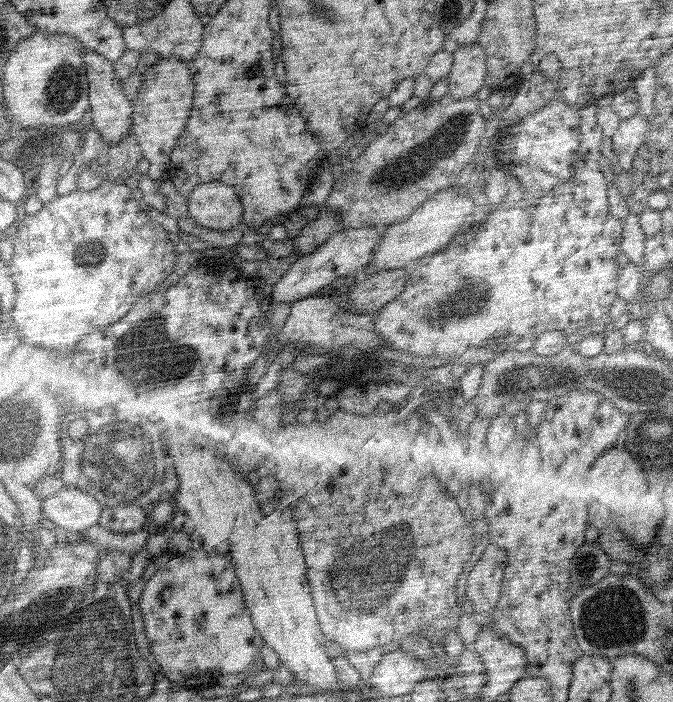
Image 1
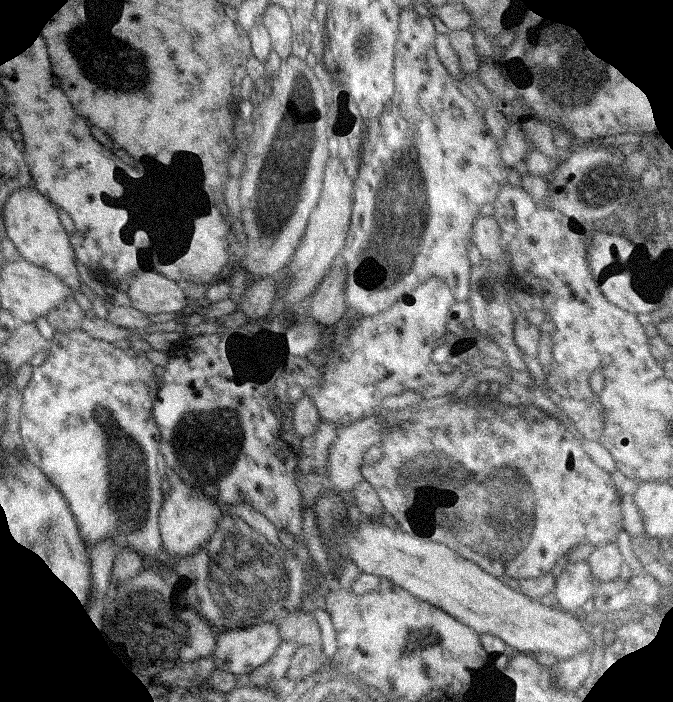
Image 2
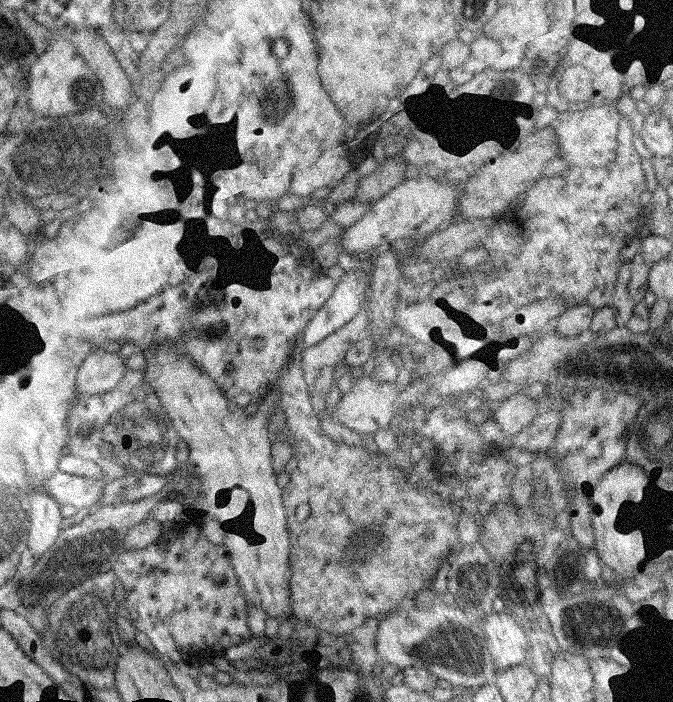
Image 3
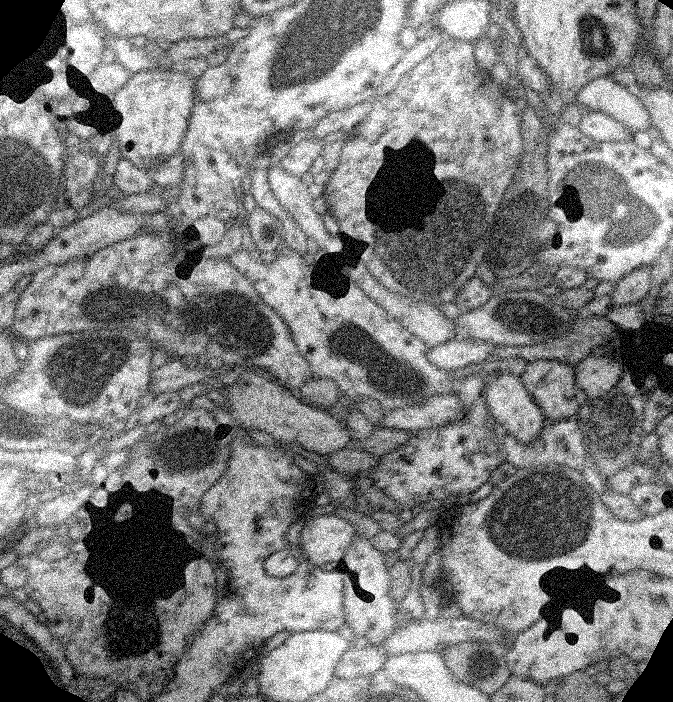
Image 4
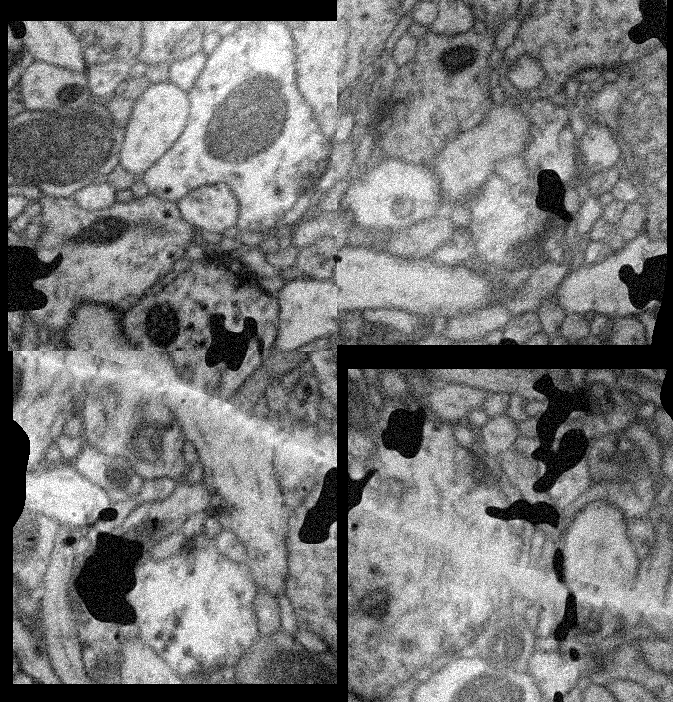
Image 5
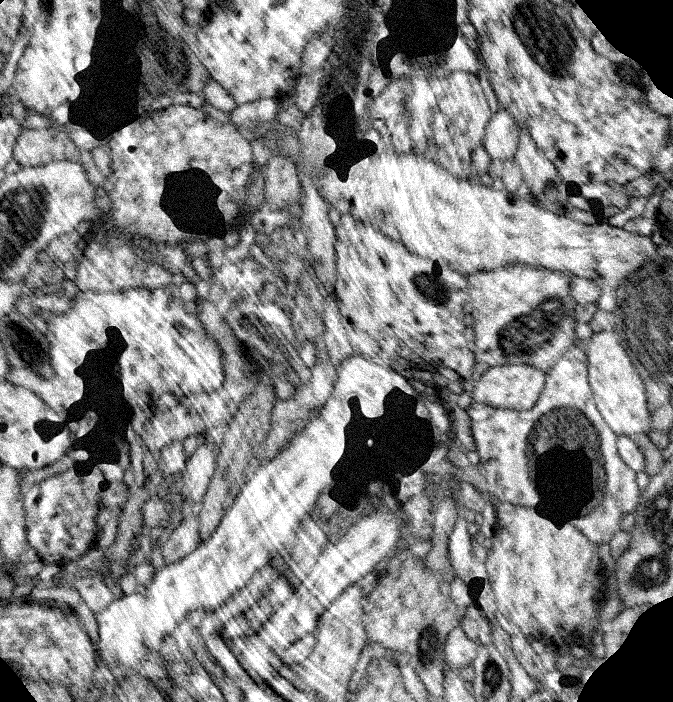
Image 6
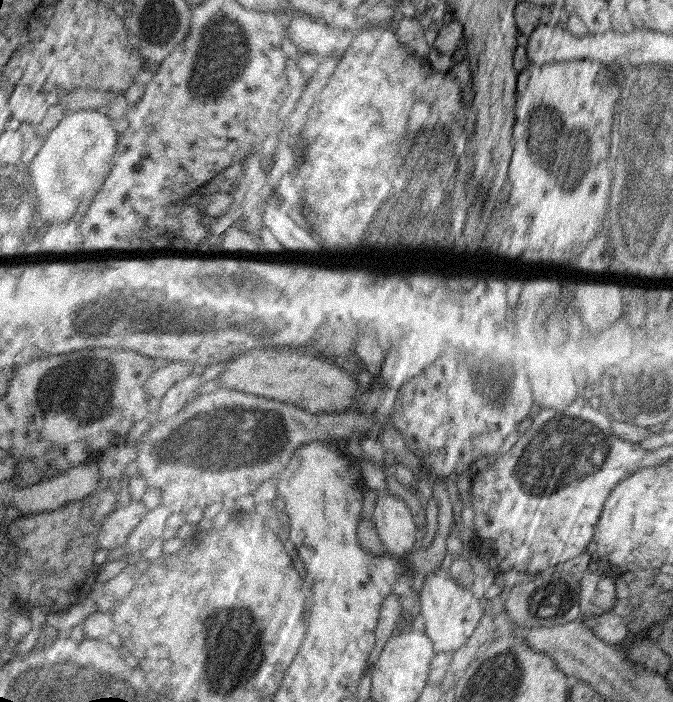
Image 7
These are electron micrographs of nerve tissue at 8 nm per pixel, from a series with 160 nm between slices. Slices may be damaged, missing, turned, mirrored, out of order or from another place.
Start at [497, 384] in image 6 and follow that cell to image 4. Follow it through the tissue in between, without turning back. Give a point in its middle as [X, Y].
[325, 538]

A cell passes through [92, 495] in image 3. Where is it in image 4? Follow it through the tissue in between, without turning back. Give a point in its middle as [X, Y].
[595, 377]

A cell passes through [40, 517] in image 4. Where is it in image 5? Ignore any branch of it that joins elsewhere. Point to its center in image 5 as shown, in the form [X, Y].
[456, 17]

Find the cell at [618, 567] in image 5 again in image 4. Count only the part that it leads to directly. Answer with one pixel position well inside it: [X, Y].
[150, 116]

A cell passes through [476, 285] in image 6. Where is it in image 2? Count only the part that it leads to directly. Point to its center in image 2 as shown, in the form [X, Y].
[89, 419]

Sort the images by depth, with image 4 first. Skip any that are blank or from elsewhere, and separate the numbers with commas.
4, 7, 2, 1, 3, 5, 6

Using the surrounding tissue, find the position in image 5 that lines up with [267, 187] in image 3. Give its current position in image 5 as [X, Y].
[213, 215]

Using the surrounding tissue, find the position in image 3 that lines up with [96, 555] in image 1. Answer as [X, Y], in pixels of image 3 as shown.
[113, 522]

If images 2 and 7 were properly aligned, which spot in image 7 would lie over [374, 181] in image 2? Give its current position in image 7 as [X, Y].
[191, 339]

